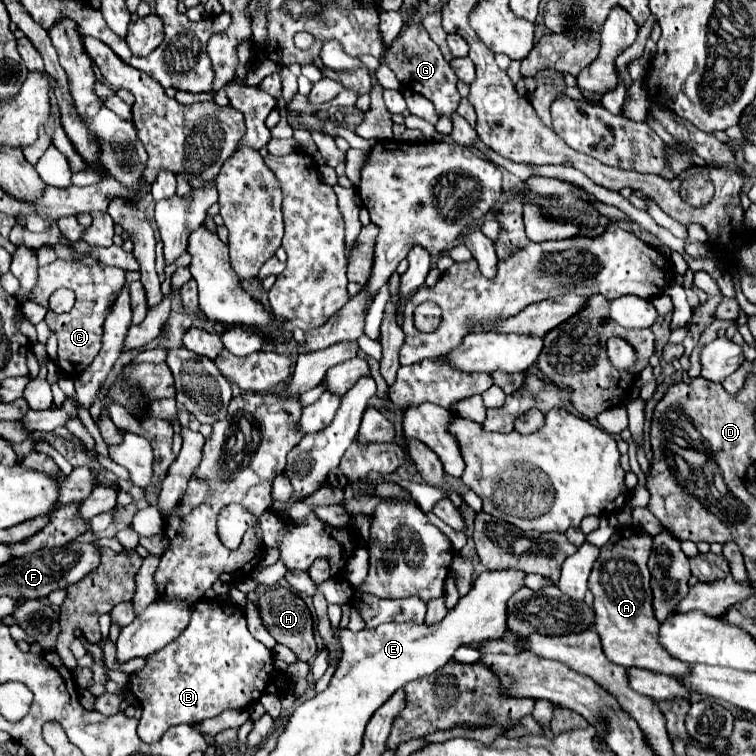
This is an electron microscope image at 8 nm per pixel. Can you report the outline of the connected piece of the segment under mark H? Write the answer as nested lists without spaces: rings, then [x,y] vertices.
[[[273,586],[267,588],[265,594],[261,594],[261,598],[257,600],[259,606],[259,614],[263,616],[263,622],[269,630],[269,634],[283,646],[291,648],[299,660],[311,660],[317,654],[317,644],[313,638],[313,620],[309,614],[309,608],[305,606],[305,602],[289,588],[285,586]]]

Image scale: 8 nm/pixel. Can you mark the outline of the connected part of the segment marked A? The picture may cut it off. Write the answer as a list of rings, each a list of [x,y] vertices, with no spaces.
[[[635,526],[617,528],[611,540],[601,548],[589,576],[589,590],[595,596],[595,630],[601,638],[605,656],[625,668],[639,666],[655,674],[685,676],[691,666],[669,656],[657,642],[659,622],[655,620],[647,558],[651,554],[651,536]]]

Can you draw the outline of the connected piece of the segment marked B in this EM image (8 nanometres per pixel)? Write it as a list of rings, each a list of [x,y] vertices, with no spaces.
[[[199,600],[183,636],[175,644],[149,654],[147,666],[129,676],[131,692],[143,708],[137,728],[139,736],[145,742],[157,742],[171,726],[193,726],[225,710],[245,710],[259,702],[263,694],[287,694],[291,682],[275,668],[271,652],[251,636],[245,614],[237,604]]]

